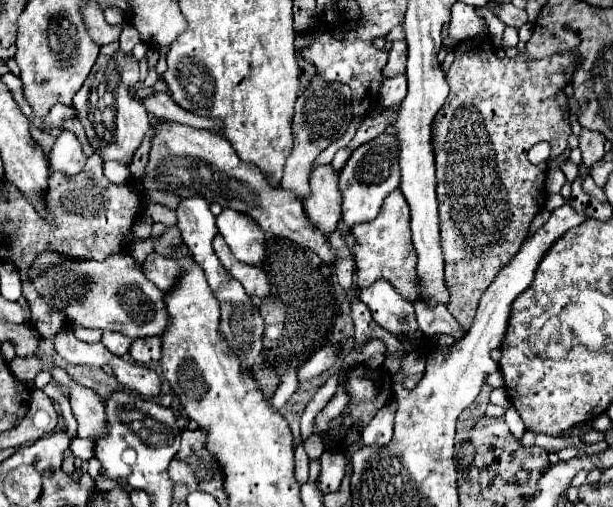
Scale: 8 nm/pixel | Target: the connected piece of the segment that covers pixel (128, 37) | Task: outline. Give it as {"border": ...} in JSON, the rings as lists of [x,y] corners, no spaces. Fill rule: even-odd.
{"border":[[[125,24],[121,32],[120,38],[120,50],[128,54],[132,52],[133,48],[138,42],[141,42],[140,35],[131,24]]]}

